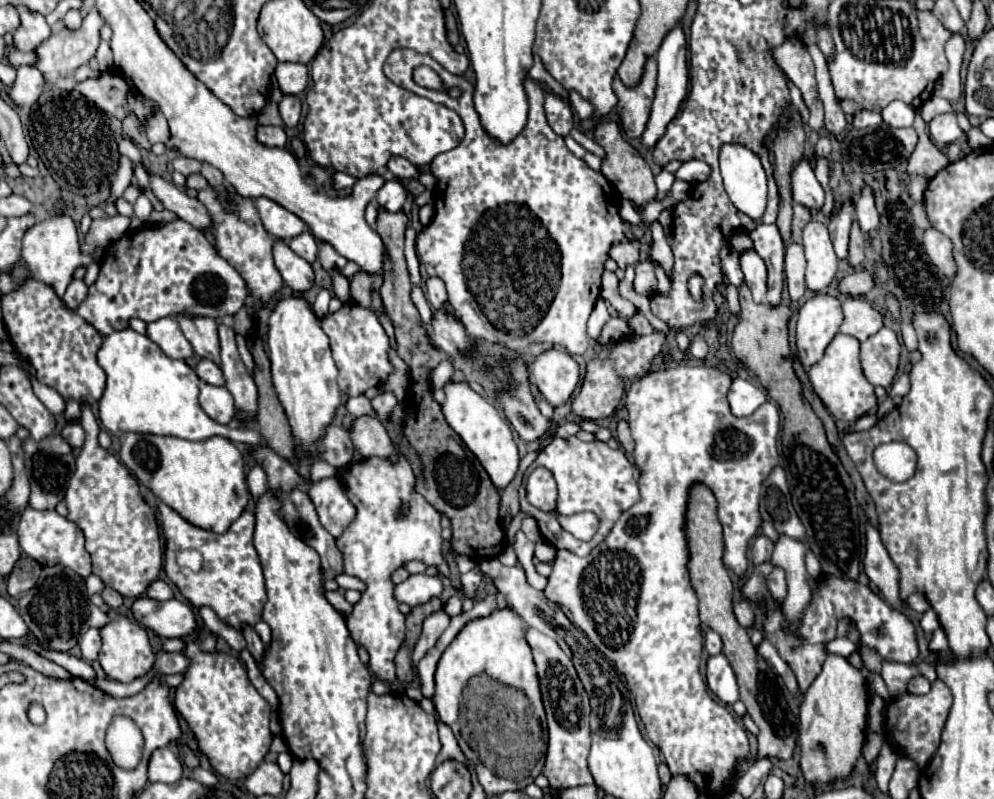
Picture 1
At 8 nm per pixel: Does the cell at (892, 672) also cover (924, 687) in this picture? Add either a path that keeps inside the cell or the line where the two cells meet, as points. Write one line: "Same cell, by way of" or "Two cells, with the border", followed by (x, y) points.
Two cells, with the border (907, 690), (908, 681), (912, 679), (912, 677), (923, 675), (924, 677), (927, 677), (928, 680), (931, 682)

